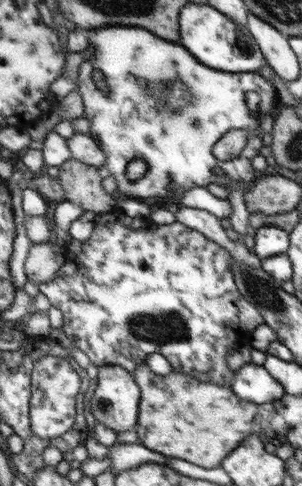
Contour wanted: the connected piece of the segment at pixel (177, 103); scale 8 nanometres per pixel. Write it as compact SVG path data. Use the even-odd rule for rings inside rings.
M104 26L102 28L92 28L88 30L87 34L88 38L88 47L92 48L92 54L90 57L80 63L78 69L78 76L76 81L76 89L78 93L80 93L80 97L82 97L82 105L84 105L83 117L88 120L90 123L90 128L88 128L88 135L96 141L100 150L105 155L105 162L102 166L102 170L106 173L106 176L110 175L116 181L116 187L118 191L121 192L122 197L127 198L130 197L132 199L139 198L154 198L154 196L174 196L174 200L180 200L182 197L182 193L184 191L192 188L192 186L198 187L206 187L211 182L214 184L220 184L222 186L222 176L216 176L213 174L213 168L219 168L219 170L224 174L224 178L230 178L233 181L239 181L239 186L242 190L245 190L247 186L259 175L258 172L255 172L252 167L250 167L249 161L252 157L258 155L258 149L262 147L262 134L258 132L258 124L260 122L260 118L262 118L265 114L271 115L271 110L275 110L278 106L282 106L279 102L278 96L276 96L276 90L270 86L270 82L266 82L260 74L257 72L220 72L218 70L212 70L212 68L208 68L208 66L204 66L204 64L200 64L198 60L186 48L182 48L178 42L174 43L168 40L162 40L162 38L156 36L152 32L148 32L147 29L138 28L138 26ZM97 68L100 74L104 75L104 80L106 83L106 87L108 90L108 94L105 96L98 90L98 87L94 84L91 78L91 72ZM244 92L256 92L259 96L258 103L258 118L252 116L250 112L247 111L247 106L244 100ZM228 130L242 130L246 131L246 146L244 146L243 152L240 152L236 158L232 158L232 160L226 160L226 162L220 162L220 160L216 160L212 154L210 154L210 148L212 148L212 144L224 134L224 132L228 132ZM135 158L139 158L139 160L144 160L144 163L147 165L148 171L142 178L136 181L128 181L124 177L124 168L126 164L130 162L130 160L135 160ZM166 185L173 185L173 191L166 191Z

